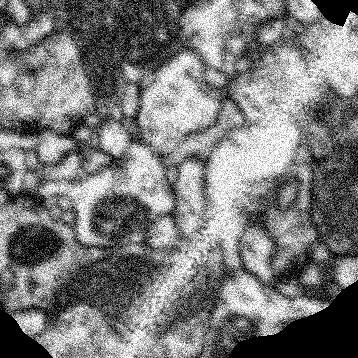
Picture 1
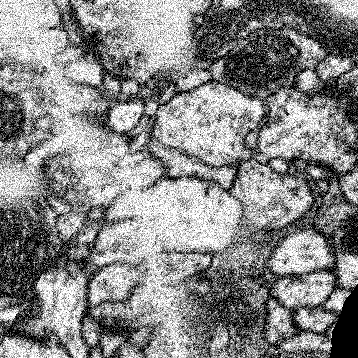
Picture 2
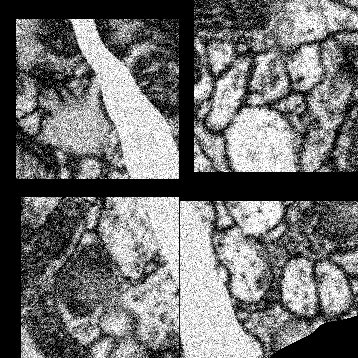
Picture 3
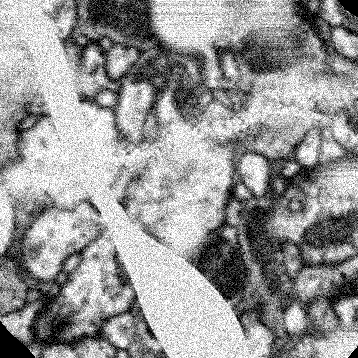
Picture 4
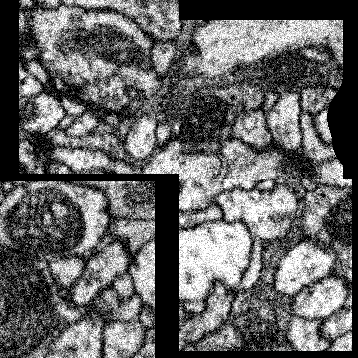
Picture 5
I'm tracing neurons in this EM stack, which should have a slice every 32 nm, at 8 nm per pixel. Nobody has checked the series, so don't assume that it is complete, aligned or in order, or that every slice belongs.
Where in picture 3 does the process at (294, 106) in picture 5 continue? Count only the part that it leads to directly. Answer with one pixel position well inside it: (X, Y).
(129, 352)

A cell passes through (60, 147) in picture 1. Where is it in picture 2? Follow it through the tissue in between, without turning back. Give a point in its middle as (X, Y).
(88, 70)

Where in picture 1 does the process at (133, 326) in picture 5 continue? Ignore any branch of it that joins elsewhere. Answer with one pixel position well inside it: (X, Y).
(258, 247)

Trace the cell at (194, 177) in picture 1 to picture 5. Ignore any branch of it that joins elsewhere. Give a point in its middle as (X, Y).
(100, 273)

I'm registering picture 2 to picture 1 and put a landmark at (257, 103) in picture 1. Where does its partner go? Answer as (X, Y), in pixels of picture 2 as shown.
(249, 192)

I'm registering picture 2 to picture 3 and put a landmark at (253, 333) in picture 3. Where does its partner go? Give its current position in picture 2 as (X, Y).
(341, 192)

